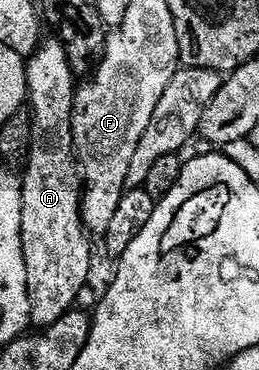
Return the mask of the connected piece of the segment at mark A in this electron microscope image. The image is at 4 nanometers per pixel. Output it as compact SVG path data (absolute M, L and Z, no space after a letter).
M54 36L48 39L26 63L31 151L21 174L21 244L27 273L30 325L37 326L35 328L57 324L72 313L79 295L88 289L87 277L91 274L92 239L83 227L81 171L71 131L71 118L76 112L77 79L59 39Z

